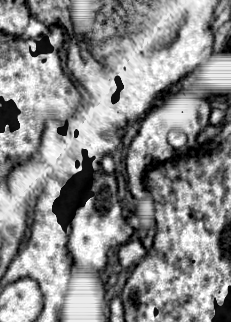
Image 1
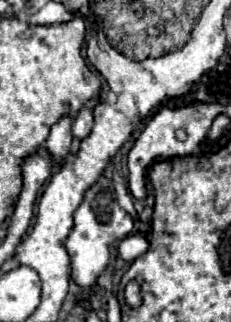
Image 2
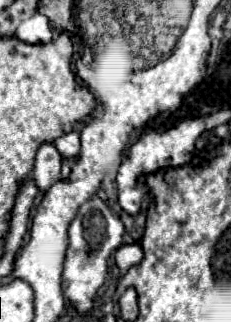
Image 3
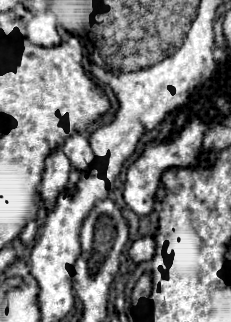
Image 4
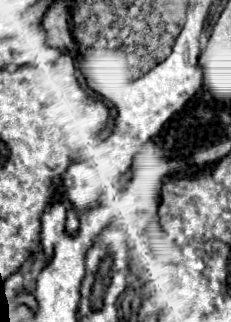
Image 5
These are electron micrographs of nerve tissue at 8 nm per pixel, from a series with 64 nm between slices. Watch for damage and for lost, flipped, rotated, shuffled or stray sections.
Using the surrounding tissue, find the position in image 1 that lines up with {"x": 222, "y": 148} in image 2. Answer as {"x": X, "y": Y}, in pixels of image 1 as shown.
{"x": 217, "y": 149}

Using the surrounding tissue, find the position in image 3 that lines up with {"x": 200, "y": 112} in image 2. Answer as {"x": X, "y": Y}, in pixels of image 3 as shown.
{"x": 189, "y": 119}

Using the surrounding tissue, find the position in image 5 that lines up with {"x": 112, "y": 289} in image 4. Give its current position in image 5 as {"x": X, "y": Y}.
{"x": 119, "y": 309}

